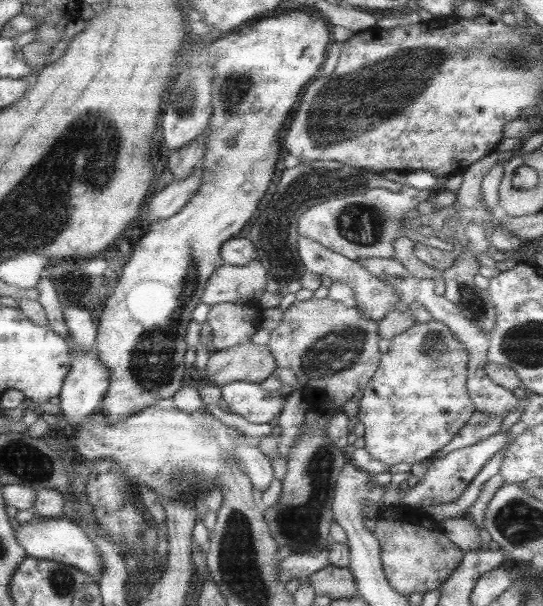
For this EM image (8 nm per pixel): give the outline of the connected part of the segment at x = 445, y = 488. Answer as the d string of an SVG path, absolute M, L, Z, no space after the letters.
M507 431L499 432L491 436L487 436L483 440L477 441L475 444L451 450L445 455L434 460L433 463L428 464L426 472L421 480L412 482L412 487L405 492L398 492L398 501L400 507L421 507L424 497L431 498L433 503L451 503L461 495L461 491L467 487L469 481L481 470L481 467L493 454L503 448L503 444L507 442Z

